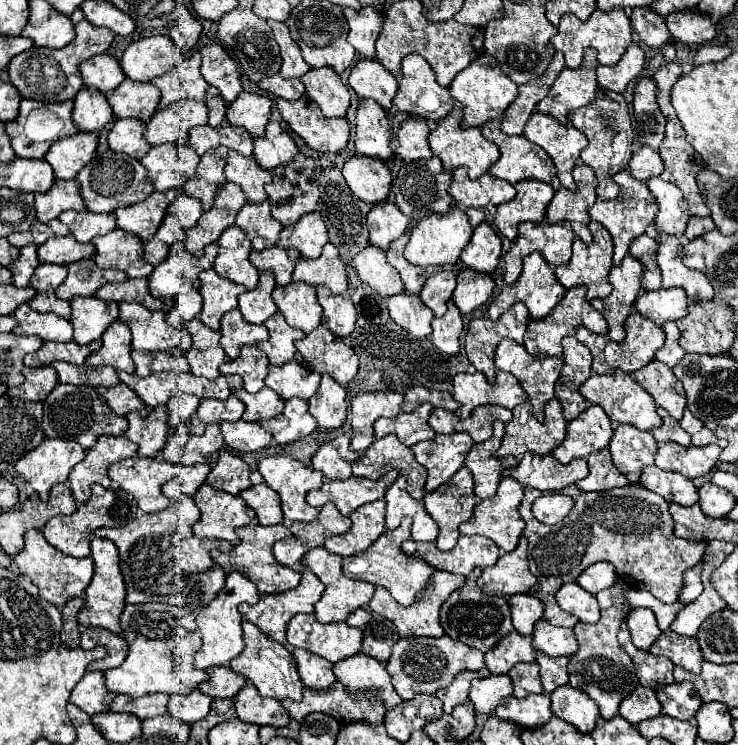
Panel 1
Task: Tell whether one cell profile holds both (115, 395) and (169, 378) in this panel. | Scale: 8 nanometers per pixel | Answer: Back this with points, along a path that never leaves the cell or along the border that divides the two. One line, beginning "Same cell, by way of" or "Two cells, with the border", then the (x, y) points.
Two cells, with the border (121, 381), (132, 388), (149, 407), (153, 407)

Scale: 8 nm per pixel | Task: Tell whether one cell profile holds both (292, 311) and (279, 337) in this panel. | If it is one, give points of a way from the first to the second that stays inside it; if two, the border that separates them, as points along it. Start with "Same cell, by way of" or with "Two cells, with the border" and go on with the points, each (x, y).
Two cells, with the border (278, 311), (282, 313), (282, 316), (284, 316), (290, 326), (299, 328), (307, 335)

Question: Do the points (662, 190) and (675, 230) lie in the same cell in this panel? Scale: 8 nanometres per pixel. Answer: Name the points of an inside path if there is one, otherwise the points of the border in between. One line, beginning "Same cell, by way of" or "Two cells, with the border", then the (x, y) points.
Same cell, by way of (672, 210)

